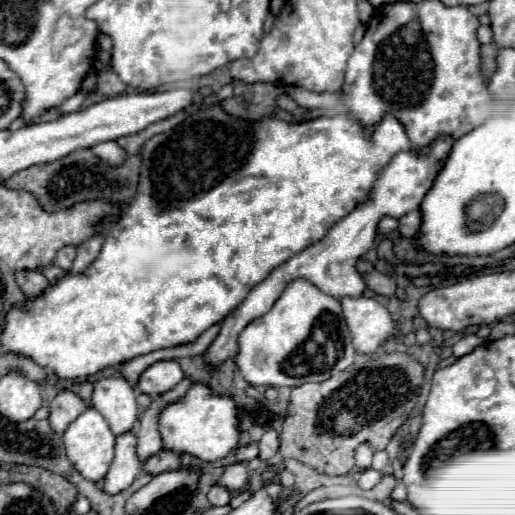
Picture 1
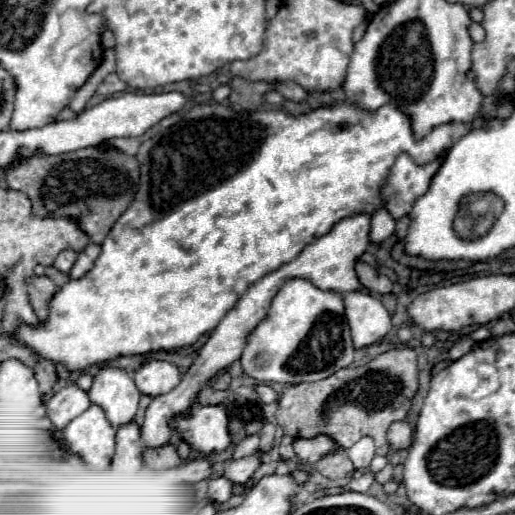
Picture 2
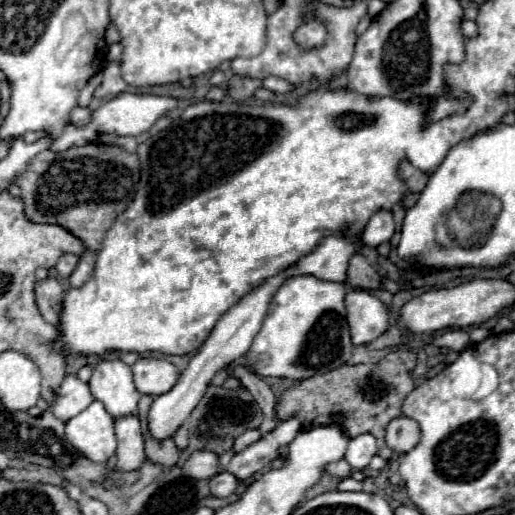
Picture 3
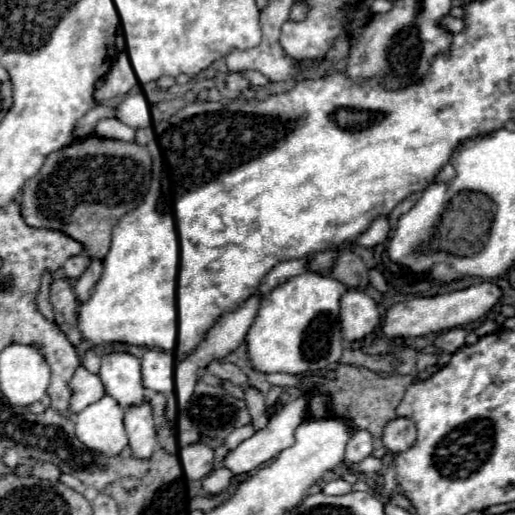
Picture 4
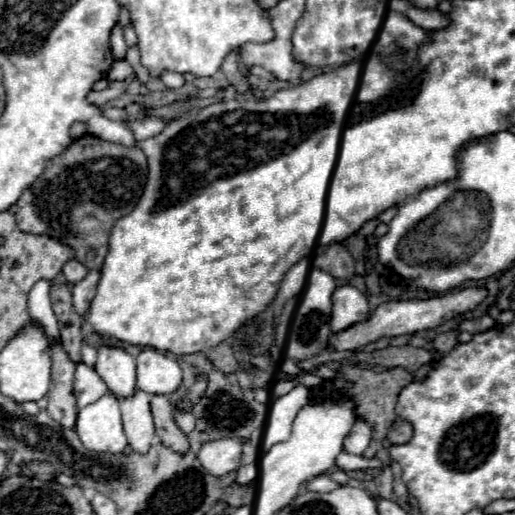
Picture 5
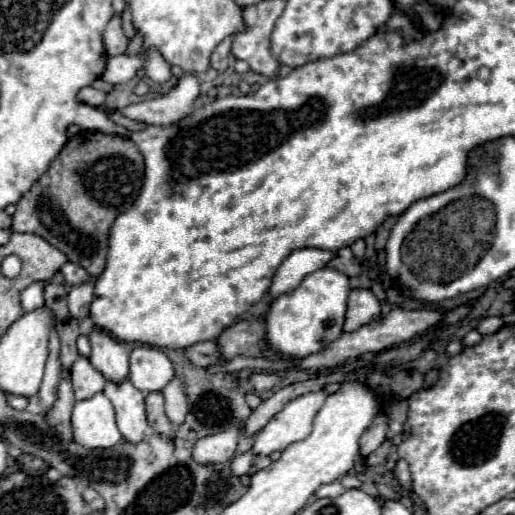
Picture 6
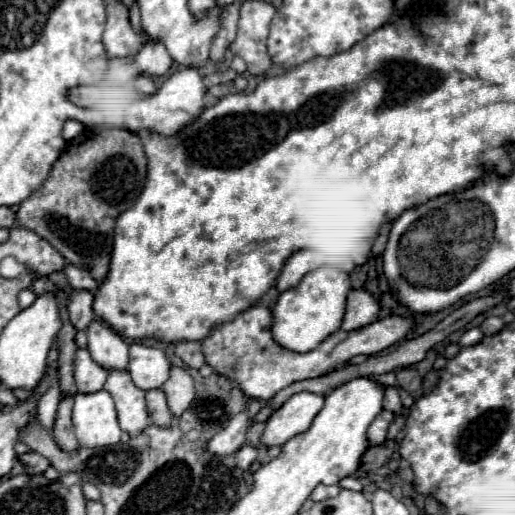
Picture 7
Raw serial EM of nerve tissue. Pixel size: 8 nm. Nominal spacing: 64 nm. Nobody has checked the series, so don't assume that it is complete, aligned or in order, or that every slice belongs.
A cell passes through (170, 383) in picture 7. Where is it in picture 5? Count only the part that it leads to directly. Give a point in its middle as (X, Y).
(186, 422)

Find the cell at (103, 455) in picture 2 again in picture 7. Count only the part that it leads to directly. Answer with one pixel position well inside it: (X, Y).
(96, 424)

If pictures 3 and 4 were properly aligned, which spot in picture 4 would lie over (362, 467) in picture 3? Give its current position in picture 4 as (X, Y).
(356, 468)

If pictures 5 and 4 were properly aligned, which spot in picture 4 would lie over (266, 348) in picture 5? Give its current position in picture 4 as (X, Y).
(244, 347)

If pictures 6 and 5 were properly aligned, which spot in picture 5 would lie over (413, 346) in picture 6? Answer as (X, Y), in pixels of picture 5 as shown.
(402, 344)

